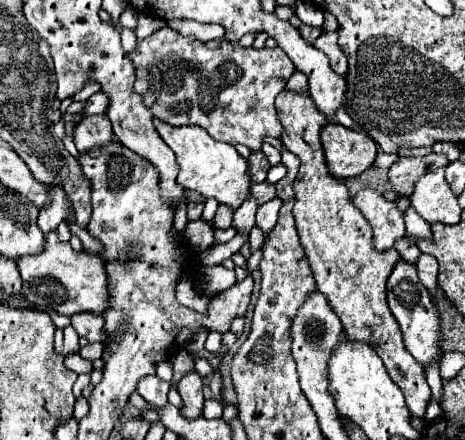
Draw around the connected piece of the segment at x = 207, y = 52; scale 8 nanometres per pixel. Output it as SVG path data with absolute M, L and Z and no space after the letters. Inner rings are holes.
M162 27L146 39L140 39L136 49L130 53L130 59L136 69L134 91L142 95L144 103L150 107L156 119L162 119L170 125L198 125L206 129L216 141L230 145L246 145L252 153L260 151L262 137L280 137L280 123L274 109L276 95L284 89L288 77L294 73L294 65L288 55L280 49L254 49L242 47L238 43L228 43L226 39L214 39L202 43L194 37L184 37L170 27Z

